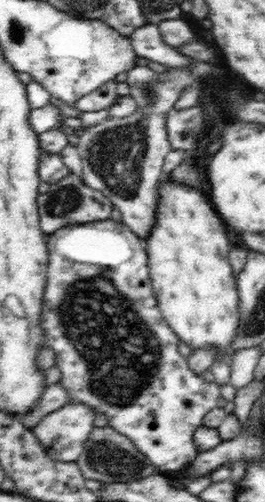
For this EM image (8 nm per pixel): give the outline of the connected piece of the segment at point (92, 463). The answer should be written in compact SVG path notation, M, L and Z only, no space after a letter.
M111 426L94 427L85 442L84 449L77 459L77 465L87 479L95 479L103 484L125 483L159 474L155 466L144 457L128 438L120 435Z

